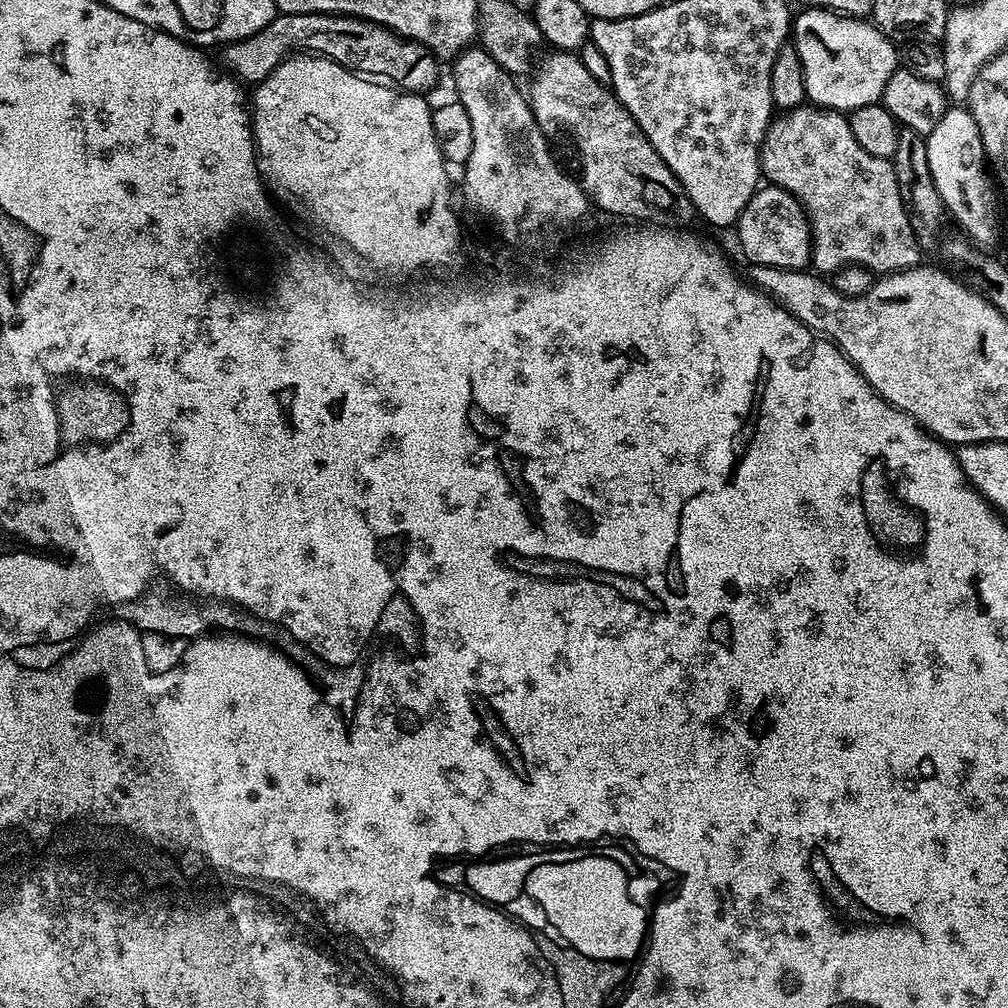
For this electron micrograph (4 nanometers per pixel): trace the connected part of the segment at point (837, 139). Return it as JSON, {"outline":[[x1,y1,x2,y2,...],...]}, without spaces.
{"outline":[[801,106,777,115,760,143,760,170,769,185,785,188,804,207,808,223,812,225,810,264,817,273,833,274,844,265,860,265,873,274,887,274,915,268,921,263,922,249,910,226,892,161,874,158,874,154,858,146,845,113,833,112,830,108]]}

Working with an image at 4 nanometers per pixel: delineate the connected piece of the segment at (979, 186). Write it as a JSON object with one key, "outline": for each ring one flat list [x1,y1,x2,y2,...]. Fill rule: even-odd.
{"outline":[[949,107,948,112,942,114,938,126,926,133,926,141,930,174,934,186,938,186,945,213,953,216,977,240,973,240,977,245,984,246,987,240,995,238,1000,228,1000,216,996,213,998,192,986,163,978,122,974,122,967,107]]}

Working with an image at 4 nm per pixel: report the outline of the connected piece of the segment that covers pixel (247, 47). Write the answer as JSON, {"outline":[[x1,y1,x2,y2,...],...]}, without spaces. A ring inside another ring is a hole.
{"outline":[[327,12,310,14,278,14,258,34,233,42,223,49,228,64,241,81,259,82,265,80,290,54,303,50,327,58,365,78,379,78,401,92,428,94,440,76,441,65,437,57,416,40,407,40,397,32,383,28,359,16,341,16]]}

